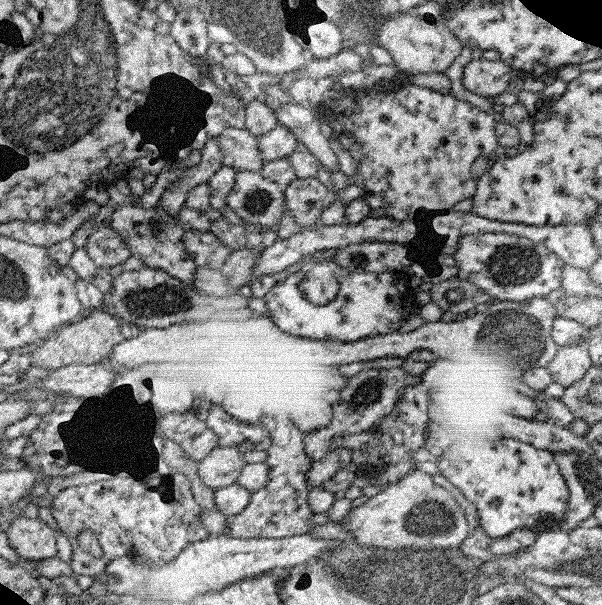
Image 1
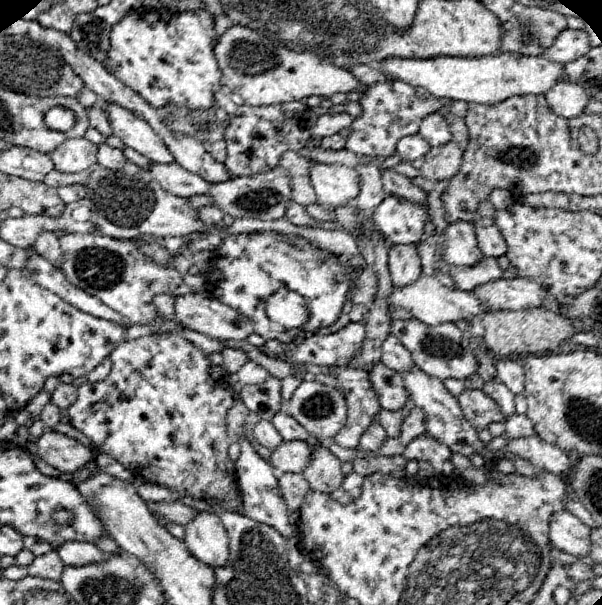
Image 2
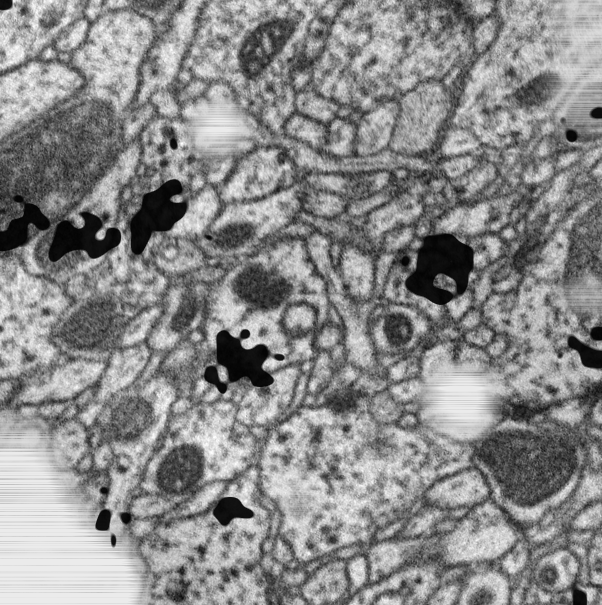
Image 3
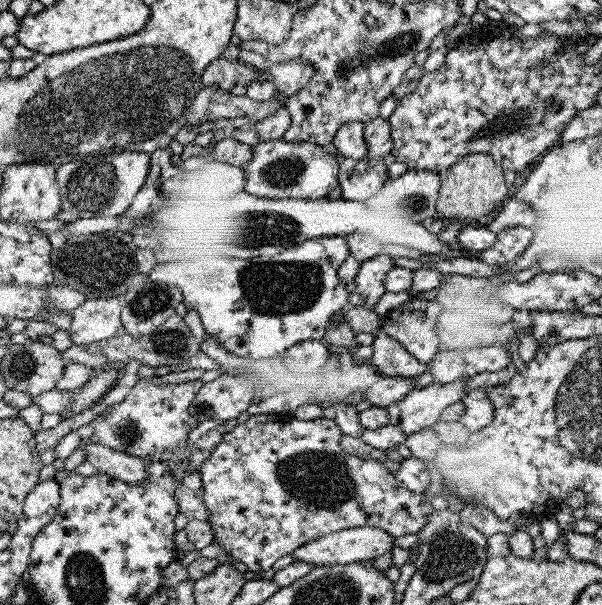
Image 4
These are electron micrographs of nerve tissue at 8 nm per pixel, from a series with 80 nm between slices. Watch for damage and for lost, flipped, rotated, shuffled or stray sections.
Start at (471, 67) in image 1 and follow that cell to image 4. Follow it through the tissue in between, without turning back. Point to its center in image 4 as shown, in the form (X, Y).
(213, 593)

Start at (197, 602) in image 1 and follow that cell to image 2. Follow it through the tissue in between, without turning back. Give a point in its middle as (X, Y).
(298, 5)

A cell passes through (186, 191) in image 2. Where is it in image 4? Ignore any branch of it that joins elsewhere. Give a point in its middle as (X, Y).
(96, 319)

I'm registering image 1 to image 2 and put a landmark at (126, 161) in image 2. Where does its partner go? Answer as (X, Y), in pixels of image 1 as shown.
(521, 377)

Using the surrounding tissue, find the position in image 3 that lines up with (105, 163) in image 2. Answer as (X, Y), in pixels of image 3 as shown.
(90, 418)

